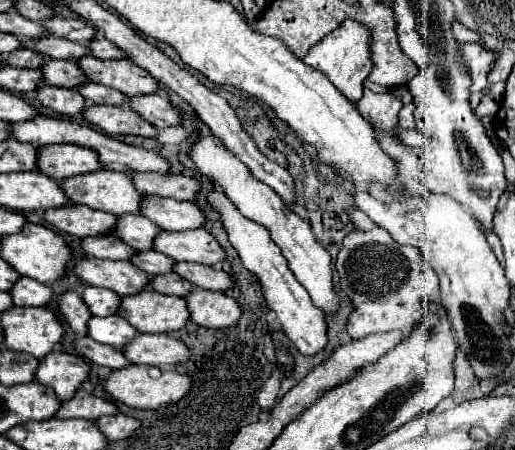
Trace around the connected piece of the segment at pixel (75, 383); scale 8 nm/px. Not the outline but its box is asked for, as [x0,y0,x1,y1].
[35,352,91,402]

